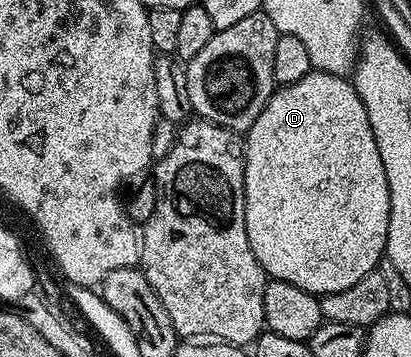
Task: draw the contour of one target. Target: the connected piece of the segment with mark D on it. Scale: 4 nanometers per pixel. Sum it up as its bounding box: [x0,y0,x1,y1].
[243,70,390,298]

